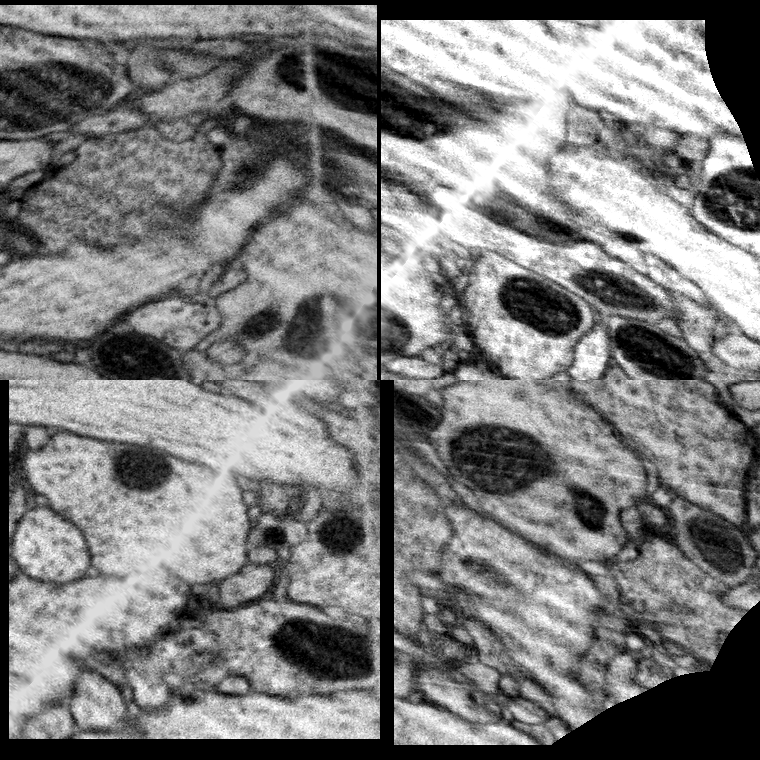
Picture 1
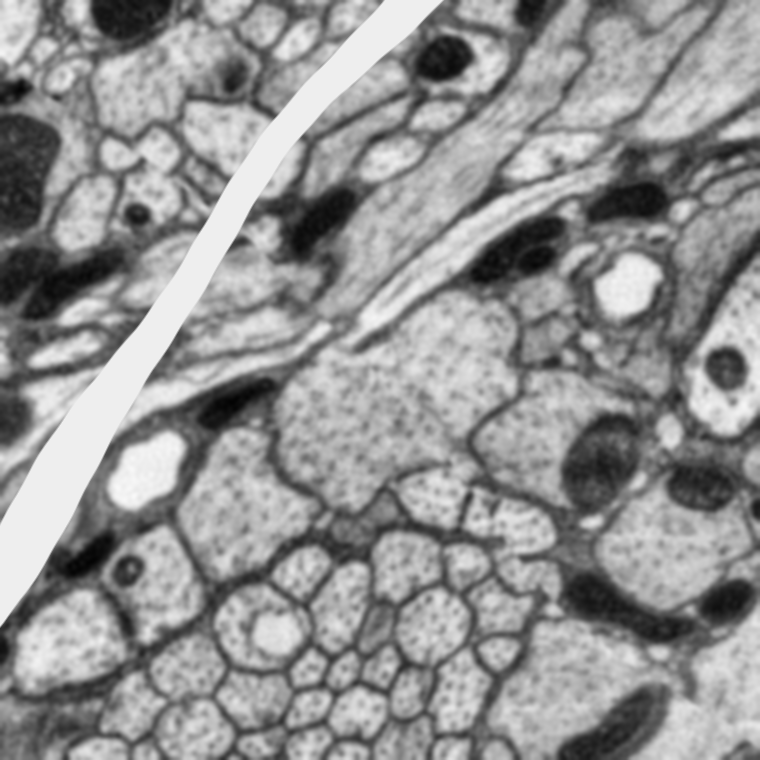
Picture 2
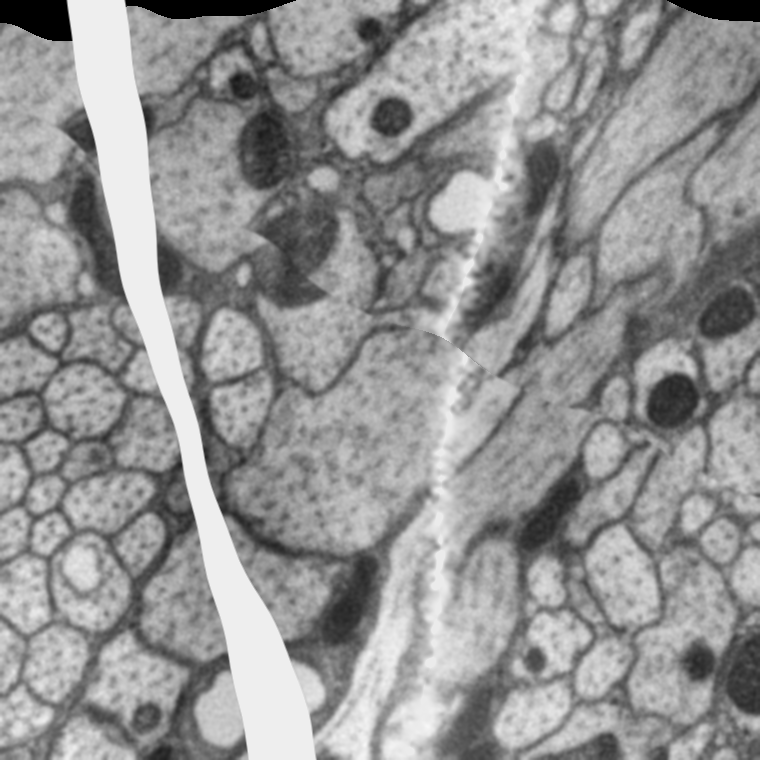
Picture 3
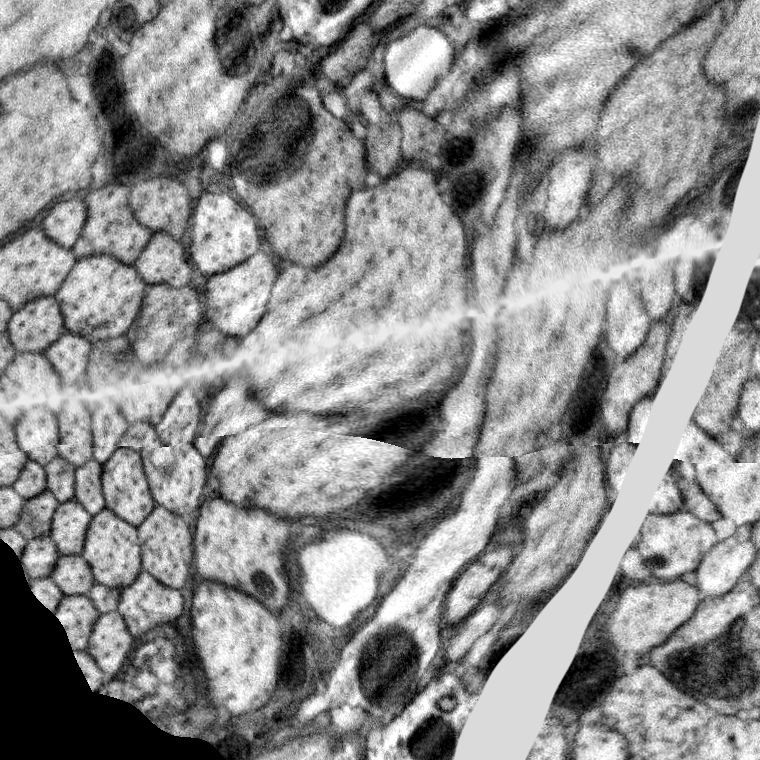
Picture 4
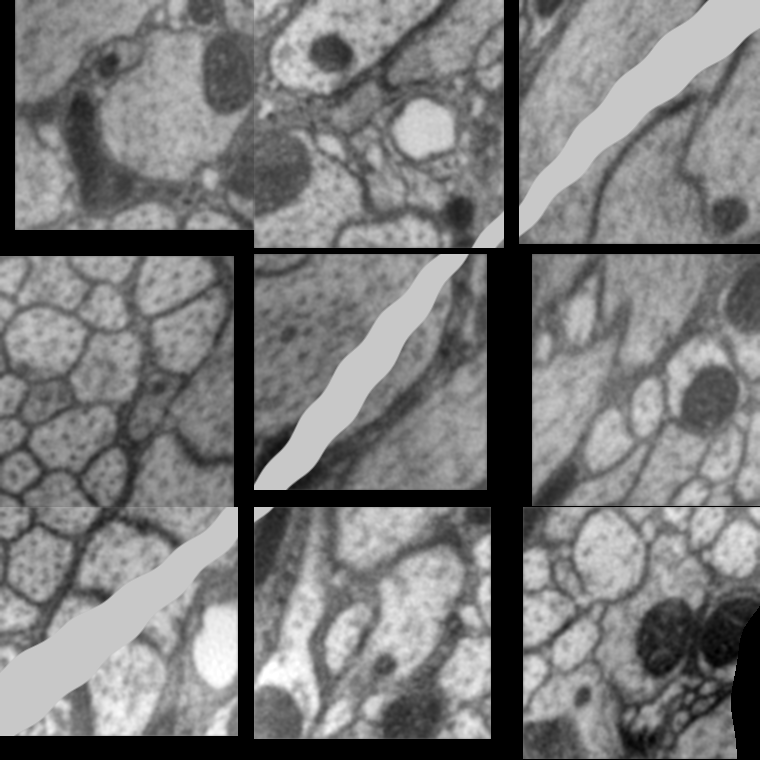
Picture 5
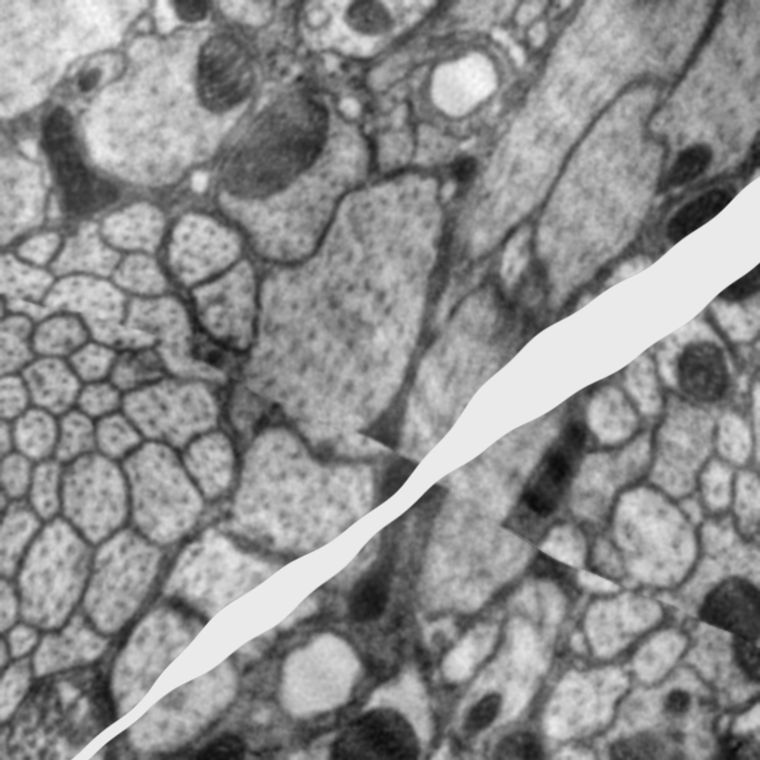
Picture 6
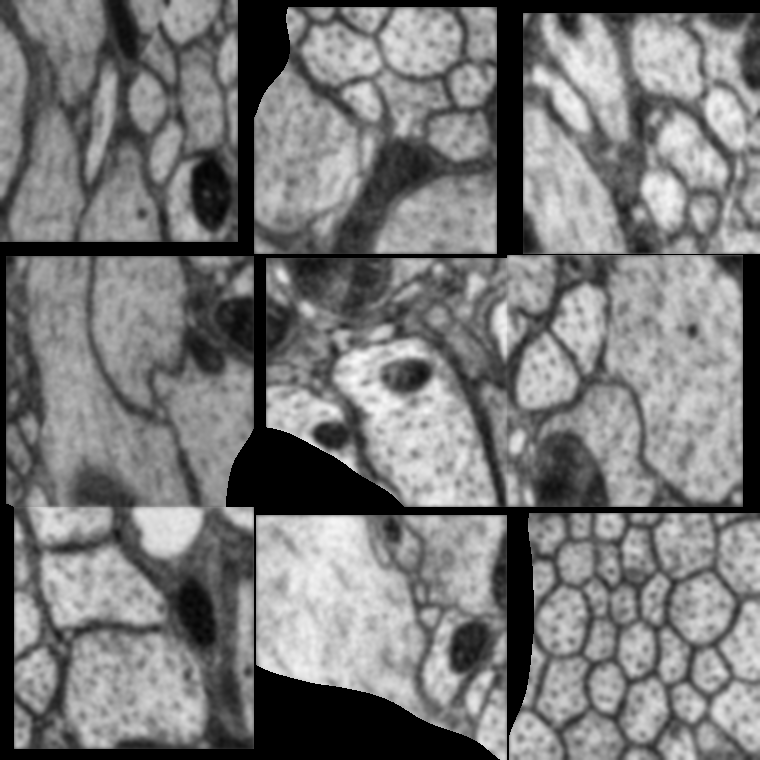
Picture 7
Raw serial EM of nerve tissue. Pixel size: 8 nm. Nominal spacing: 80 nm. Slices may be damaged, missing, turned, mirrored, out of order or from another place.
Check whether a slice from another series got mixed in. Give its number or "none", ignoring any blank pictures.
1

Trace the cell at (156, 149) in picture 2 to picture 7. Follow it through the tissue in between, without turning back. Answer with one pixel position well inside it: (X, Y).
(730, 124)

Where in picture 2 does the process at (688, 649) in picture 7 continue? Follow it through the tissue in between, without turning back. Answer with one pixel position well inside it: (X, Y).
(314, 705)

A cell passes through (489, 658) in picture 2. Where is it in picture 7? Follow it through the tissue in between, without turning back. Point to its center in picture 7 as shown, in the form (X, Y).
(368, 104)

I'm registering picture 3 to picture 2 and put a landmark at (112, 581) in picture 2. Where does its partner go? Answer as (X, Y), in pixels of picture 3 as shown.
(136, 740)

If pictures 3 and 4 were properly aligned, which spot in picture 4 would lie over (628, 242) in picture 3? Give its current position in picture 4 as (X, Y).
(651, 117)

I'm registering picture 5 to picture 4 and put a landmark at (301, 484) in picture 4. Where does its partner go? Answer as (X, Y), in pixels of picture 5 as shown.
(193, 520)

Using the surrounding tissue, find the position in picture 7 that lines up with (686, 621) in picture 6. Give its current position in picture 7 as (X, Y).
(749, 208)

